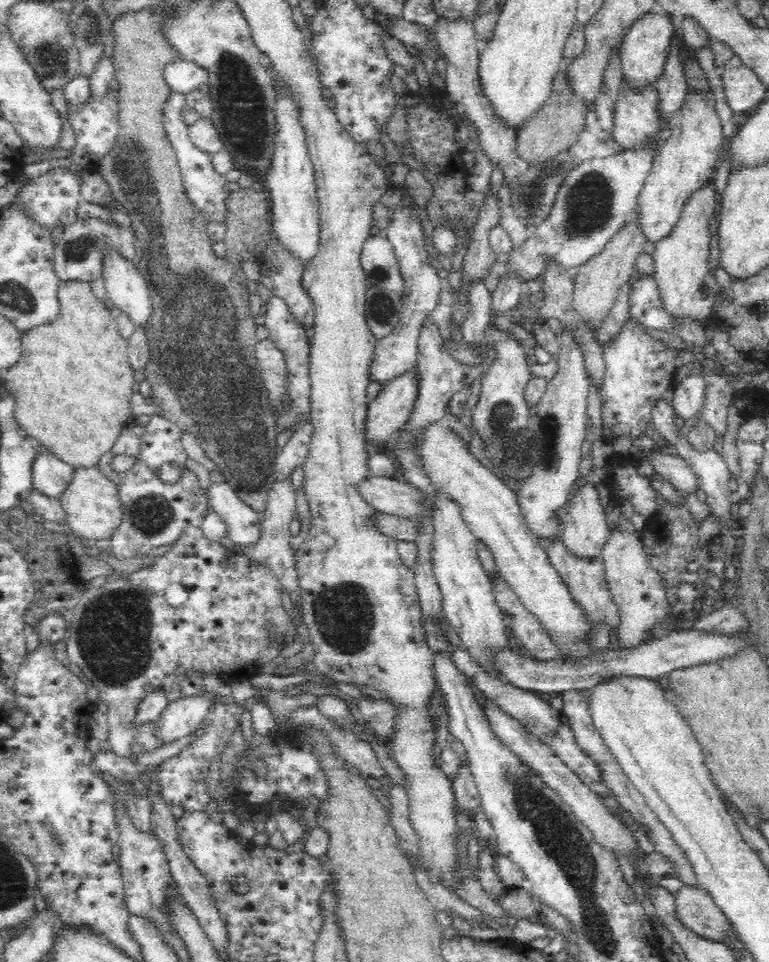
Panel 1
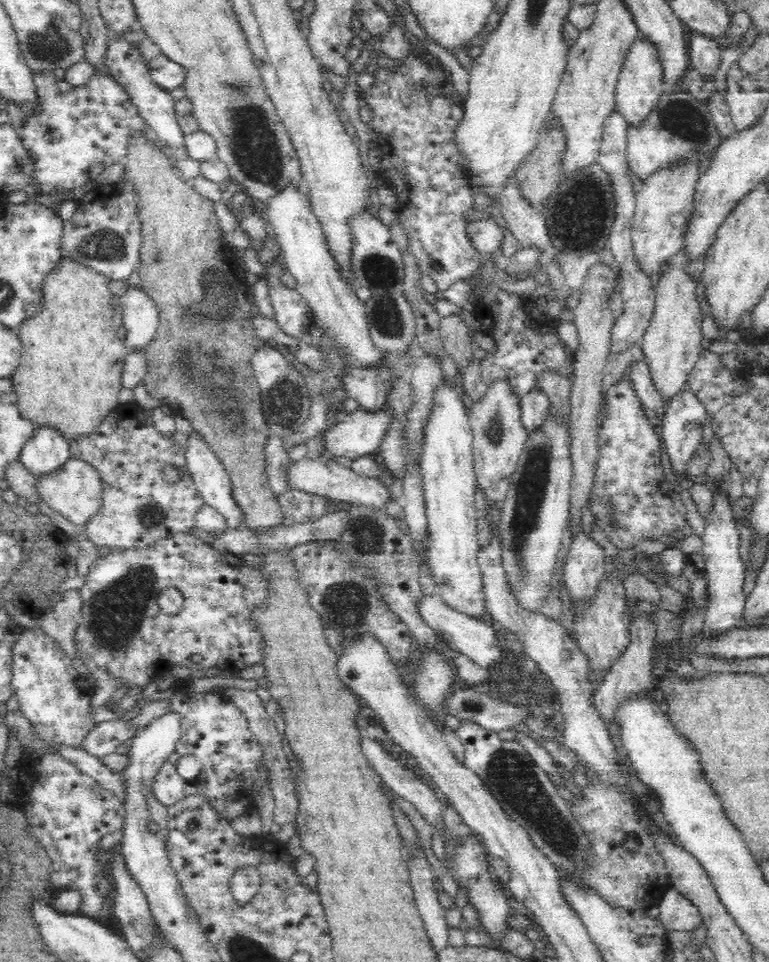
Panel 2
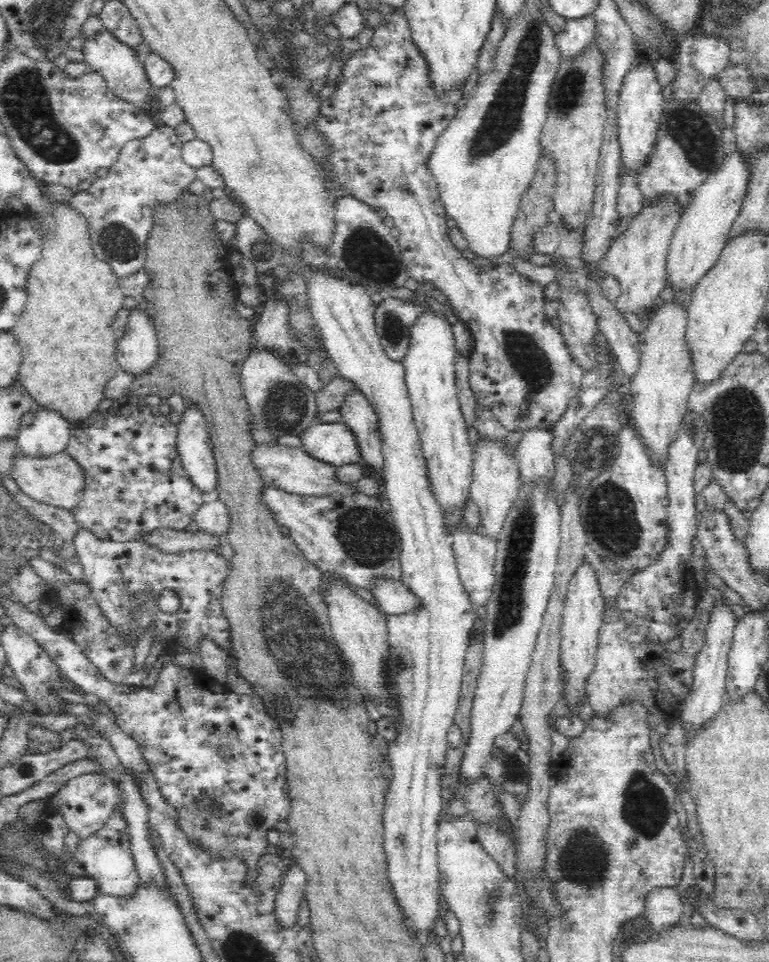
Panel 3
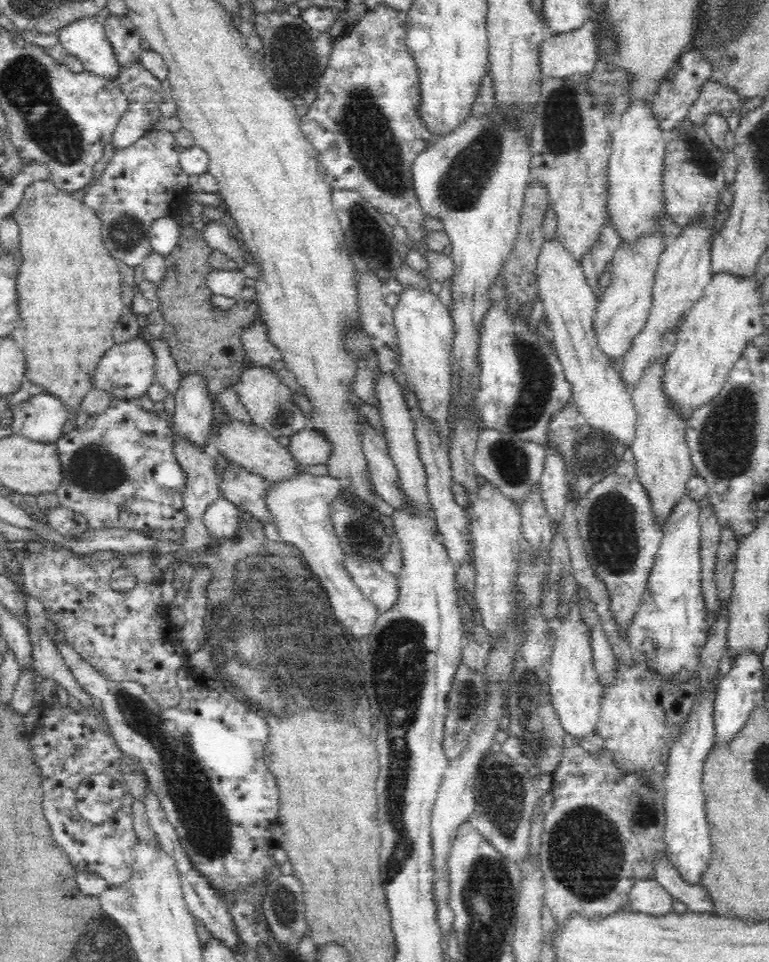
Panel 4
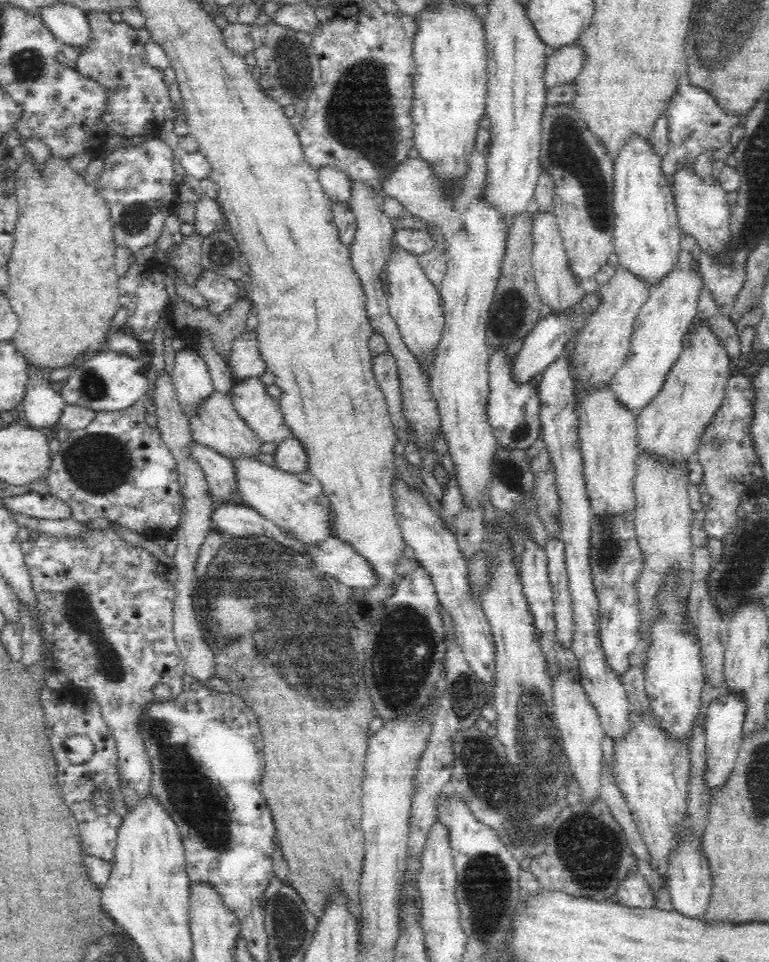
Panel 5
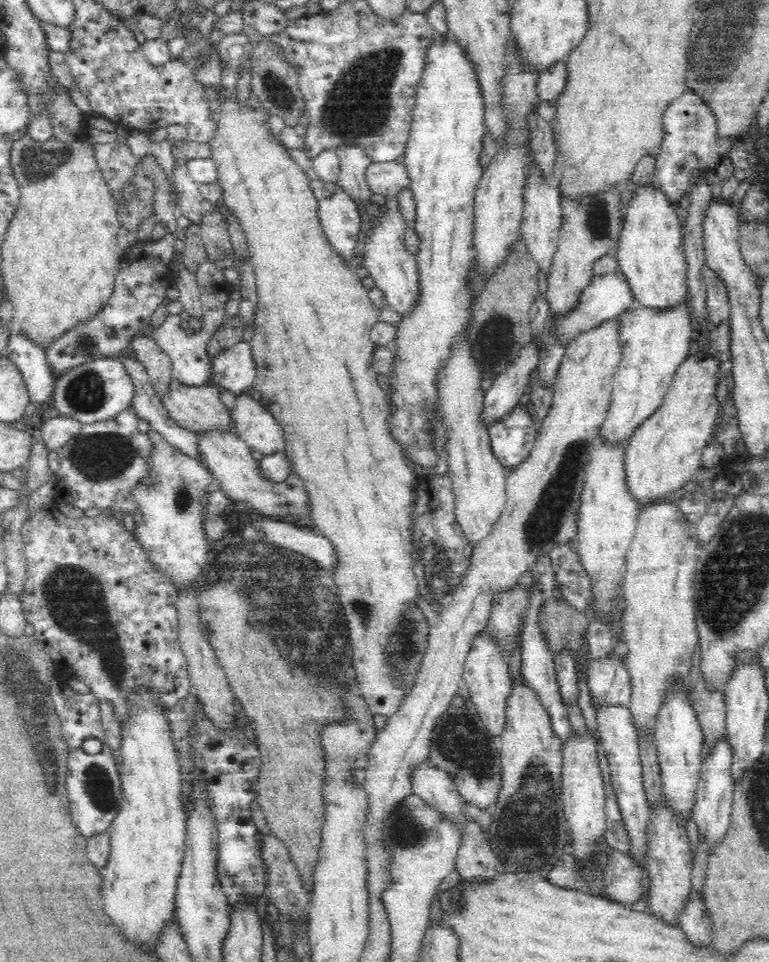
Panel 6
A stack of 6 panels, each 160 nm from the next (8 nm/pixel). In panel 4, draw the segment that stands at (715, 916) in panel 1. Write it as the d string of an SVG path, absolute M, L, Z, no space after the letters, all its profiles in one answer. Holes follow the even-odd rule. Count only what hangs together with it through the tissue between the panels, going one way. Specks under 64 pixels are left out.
M654 878L638 879L628 888L628 908L646 914L670 912L672 895Z

